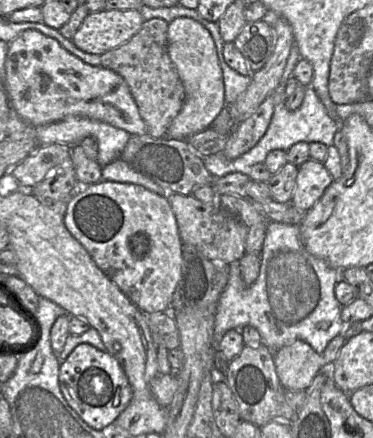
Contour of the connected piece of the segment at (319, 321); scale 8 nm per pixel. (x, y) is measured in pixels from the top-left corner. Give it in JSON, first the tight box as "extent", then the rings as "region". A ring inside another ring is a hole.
{"extent":[214,222,346,354],"region":[[[268,222],[261,251],[259,274],[253,284],[246,285],[242,280],[238,262],[229,264],[229,269],[228,283],[220,295],[215,313],[214,353],[228,330],[242,329],[245,326],[256,328],[261,336],[261,344],[271,352],[277,352],[295,340],[302,340],[308,343],[318,354],[321,354],[335,336],[343,333],[346,325],[341,319],[342,306],[334,293],[335,285],[341,278],[341,272],[306,250],[299,226]]]}

